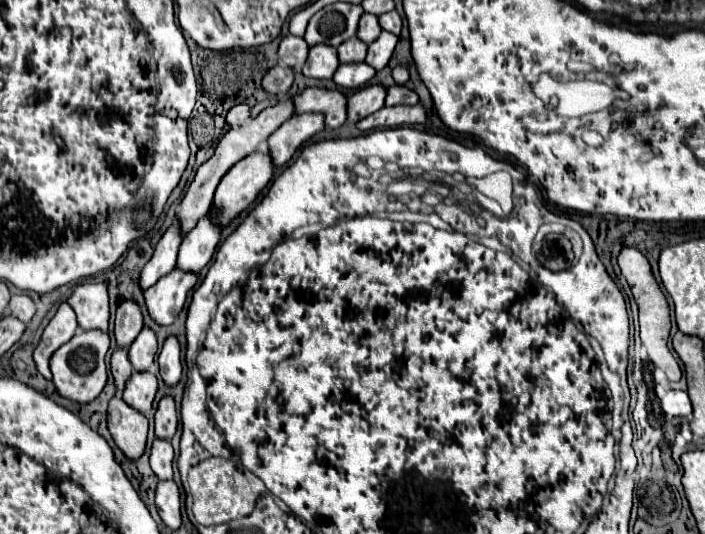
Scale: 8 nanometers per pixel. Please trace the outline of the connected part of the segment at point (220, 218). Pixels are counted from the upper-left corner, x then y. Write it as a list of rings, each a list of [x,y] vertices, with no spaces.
[[[254,152],[246,158],[242,158],[240,162],[236,162],[236,166],[228,170],[228,174],[220,180],[220,184],[216,188],[214,202],[212,202],[212,212],[210,212],[212,222],[218,224],[220,228],[226,228],[242,210],[246,210],[258,198],[258,194],[270,182],[272,172],[274,172],[274,166],[270,162],[268,152]]]

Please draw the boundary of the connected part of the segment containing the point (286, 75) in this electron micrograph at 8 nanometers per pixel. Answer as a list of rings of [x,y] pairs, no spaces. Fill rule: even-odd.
[[[274,66],[270,68],[264,78],[262,78],[262,88],[268,92],[268,94],[286,94],[290,90],[294,82],[294,74],[292,74],[292,68],[284,68],[284,66]]]

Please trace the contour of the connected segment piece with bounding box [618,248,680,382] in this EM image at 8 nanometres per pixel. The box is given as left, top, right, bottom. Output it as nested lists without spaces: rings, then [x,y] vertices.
[[[622,248],[620,256],[618,256],[618,266],[620,266],[620,272],[626,278],[636,302],[638,302],[638,308],[640,308],[640,318],[638,318],[640,320],[640,338],[642,338],[642,344],[646,346],[646,350],[648,350],[650,360],[654,362],[654,366],[662,368],[670,380],[678,382],[680,380],[680,366],[674,360],[672,352],[668,350],[668,332],[670,332],[668,302],[666,302],[660,286],[656,284],[656,280],[652,276],[652,268],[650,268],[648,260],[636,248]]]

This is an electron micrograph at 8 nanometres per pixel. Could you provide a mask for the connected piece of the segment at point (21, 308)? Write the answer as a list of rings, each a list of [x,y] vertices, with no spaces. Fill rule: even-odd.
[[[18,294],[18,296],[12,296],[10,298],[10,304],[8,304],[12,316],[16,316],[18,320],[22,322],[30,322],[30,318],[34,316],[36,308],[34,308],[34,302],[30,300],[30,296],[26,294]]]

